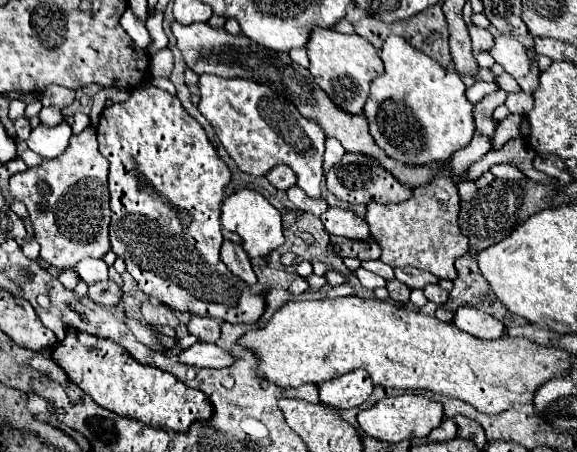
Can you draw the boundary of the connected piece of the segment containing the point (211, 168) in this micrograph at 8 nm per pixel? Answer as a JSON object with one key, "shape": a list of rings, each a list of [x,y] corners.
{"shape":[[[136,89],[124,103],[106,107],[96,127],[100,153],[110,163],[110,243],[116,257],[124,259],[126,271],[136,279],[138,289],[176,311],[190,311],[202,317],[218,317],[228,323],[254,323],[264,313],[262,293],[234,277],[220,259],[220,203],[232,171],[206,137],[202,125],[186,113],[178,97],[158,89]]]}

